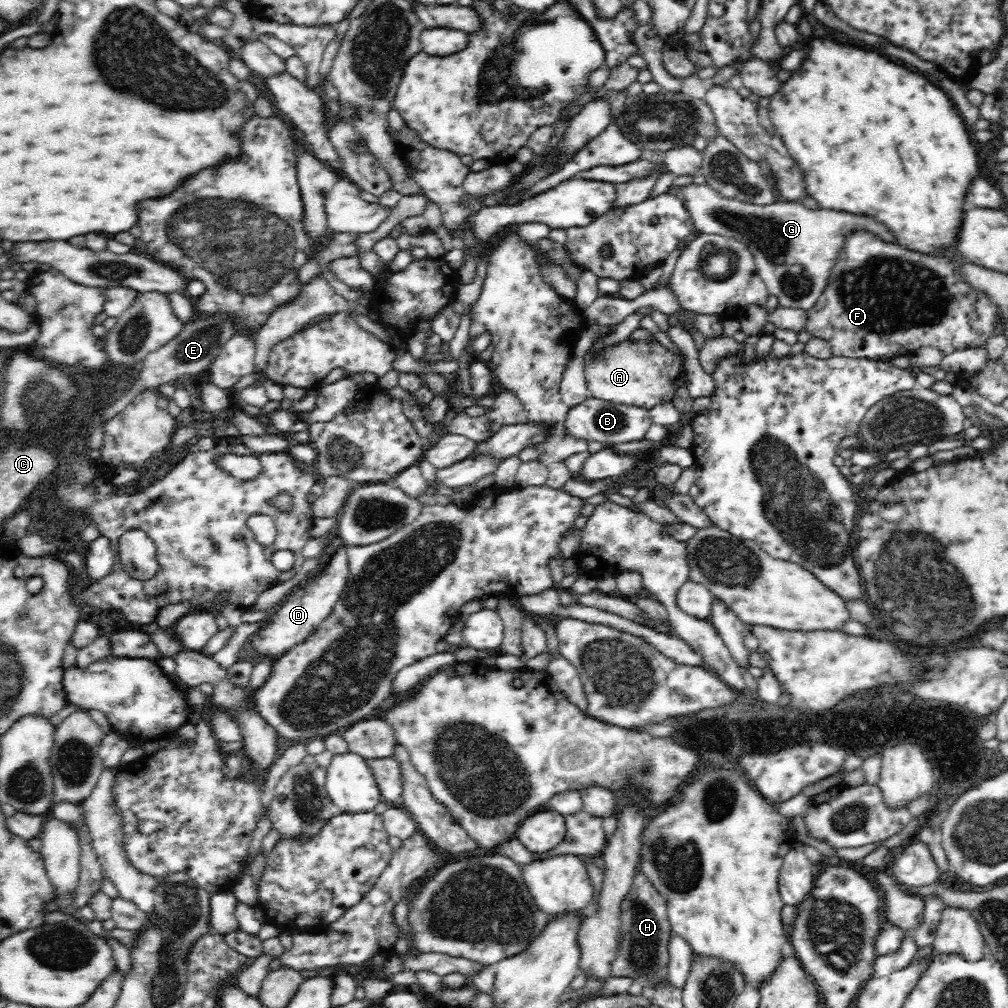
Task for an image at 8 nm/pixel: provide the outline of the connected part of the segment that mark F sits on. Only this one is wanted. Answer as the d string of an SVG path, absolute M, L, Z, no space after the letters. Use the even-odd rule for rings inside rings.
M856 232L856 236L845 239L824 290L805 315L805 329L811 335L826 340L834 356L846 358L879 360L884 356L893 359L909 355L910 351L921 346L936 346L947 355L970 345L982 345L984 348L986 338L1004 332L1004 325L1000 325L1001 309L990 297L986 298L986 293L959 279L956 261L884 242L872 232Z

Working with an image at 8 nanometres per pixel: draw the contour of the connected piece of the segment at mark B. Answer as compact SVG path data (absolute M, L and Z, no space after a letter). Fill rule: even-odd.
M590 397L569 409L564 420L564 431L566 436L573 436L586 442L602 442L607 447L616 448L617 444L634 442L648 434L648 428L652 426L649 412L645 408L630 406L610 399L599 399Z

